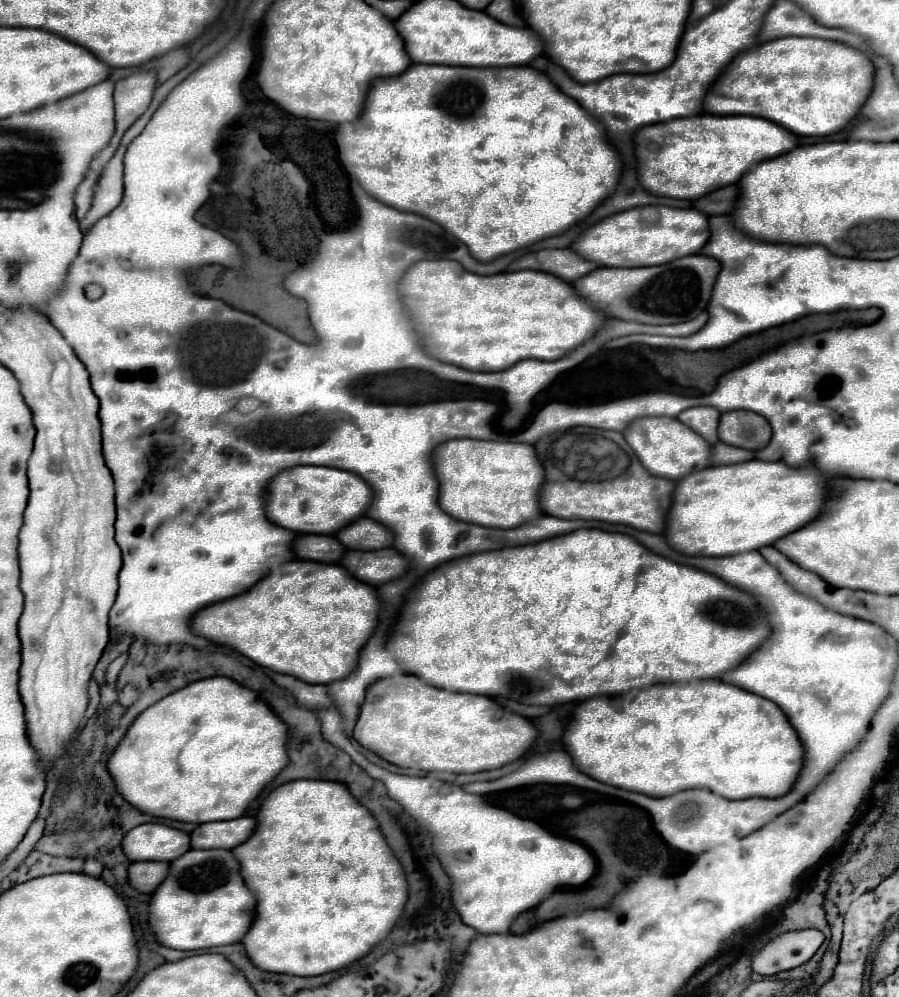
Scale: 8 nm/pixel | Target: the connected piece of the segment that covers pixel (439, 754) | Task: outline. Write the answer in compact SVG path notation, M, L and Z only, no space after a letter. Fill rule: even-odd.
M398 674L368 686L354 738L376 756L424 772L482 772L524 756L536 740L536 728L520 714L506 712L492 698L438 690L416 676Z

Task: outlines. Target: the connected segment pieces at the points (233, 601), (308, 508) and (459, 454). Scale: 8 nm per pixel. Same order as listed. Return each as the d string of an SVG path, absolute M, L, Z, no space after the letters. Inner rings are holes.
M290 560L276 564L250 590L210 604L194 614L194 634L220 646L230 646L254 664L278 674L290 674L308 684L330 684L354 670L360 648L370 638L380 610L378 594L370 584L354 580L340 564Z
M294 466L278 472L266 492L266 516L272 524L302 534L333 535L348 522L364 516L370 506L370 486L352 472L324 466Z
M446 440L434 448L432 464L440 484L438 504L456 520L488 528L516 528L540 516L538 488L544 480L544 468L530 444Z

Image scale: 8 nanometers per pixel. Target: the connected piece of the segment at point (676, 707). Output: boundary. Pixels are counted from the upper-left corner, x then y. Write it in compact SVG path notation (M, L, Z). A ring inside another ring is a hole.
M692 680L692 682L652 684L646 688L630 690L624 696L624 700L622 700L622 696L588 698L574 708L572 720L570 720L570 734L568 734L568 724L566 724L562 742L564 742L564 750L570 754L574 766L580 772L588 774L590 778L594 778L598 782L604 782L604 784L610 784L616 788L624 788L624 790L632 790L632 792L640 792L640 794L654 796L654 798L672 796L676 792L688 790L688 788L704 788L710 792L718 792L718 796L726 796L728 800L744 800L750 796L782 796L782 792L790 790L790 784L794 784L794 780L798 778L798 772L802 770L802 744L798 740L796 730L786 720L784 712L772 700L766 700L762 696L756 696L752 692L738 688L738 686L726 684L722 680Z

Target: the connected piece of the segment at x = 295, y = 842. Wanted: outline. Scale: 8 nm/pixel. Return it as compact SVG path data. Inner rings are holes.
M292 780L292 782L286 782L278 788L274 788L260 804L260 812L256 814L256 828L254 828L252 836L232 852L236 852L236 860L240 864L240 874L256 898L256 918L254 918L254 924L244 934L242 944L246 948L250 962L256 968L266 970L266 972L280 972L280 974L294 974L294 976L320 976L320 974L326 974L332 970L346 968L354 960L366 956L372 946L376 946L390 934L392 926L402 916L404 904L408 900L408 882L406 882L402 864L396 860L390 846L386 844L386 838L382 836L382 832L378 828L378 822L340 782Z

